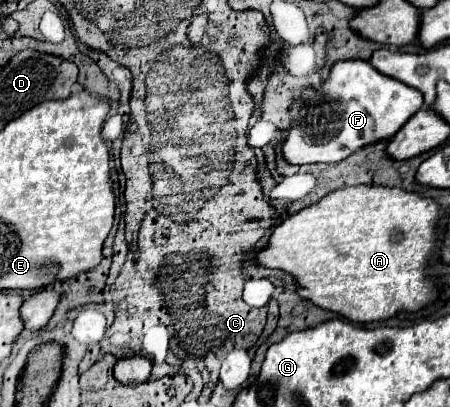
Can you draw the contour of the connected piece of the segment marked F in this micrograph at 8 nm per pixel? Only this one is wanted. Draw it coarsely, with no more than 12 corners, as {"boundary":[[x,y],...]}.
{"boundary":[[339,61],[293,103],[283,157],[337,163],[391,139],[423,95]]}

